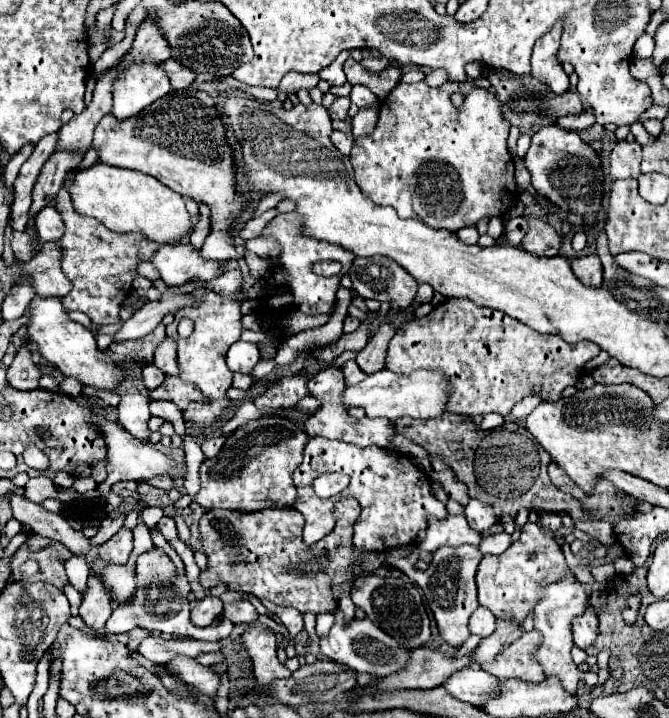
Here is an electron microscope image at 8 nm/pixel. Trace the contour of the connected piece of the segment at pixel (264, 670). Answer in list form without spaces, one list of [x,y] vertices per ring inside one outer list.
[[[253,627],[241,639],[253,659],[253,675],[261,687],[269,687],[273,681],[291,675],[291,671],[277,659],[277,641],[273,631],[265,627]]]

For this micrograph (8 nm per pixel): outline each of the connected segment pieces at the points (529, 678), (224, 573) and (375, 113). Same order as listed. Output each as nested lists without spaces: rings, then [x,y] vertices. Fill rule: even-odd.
[[[531,631],[513,641],[505,651],[501,651],[495,661],[487,663],[483,669],[499,679],[519,679],[525,683],[541,683],[547,679],[543,667],[535,659],[535,649],[541,643],[541,633]]]
[[[341,497],[335,503],[335,529],[323,537],[319,543],[307,547],[303,545],[303,517],[295,509],[267,509],[261,513],[237,513],[229,509],[211,509],[199,521],[199,539],[207,555],[207,569],[201,571],[199,583],[203,589],[213,589],[225,585],[229,591],[241,591],[255,595],[257,599],[267,599],[279,607],[295,607],[301,613],[333,613],[337,607],[337,597],[349,591],[353,583],[347,581],[347,569],[361,551],[353,549],[353,523],[359,517],[359,503],[353,497]]]
[[[371,107],[371,109],[363,109],[359,111],[355,117],[353,117],[353,135],[367,135],[375,129],[375,123],[377,123],[377,117],[379,117],[379,109],[377,107]]]

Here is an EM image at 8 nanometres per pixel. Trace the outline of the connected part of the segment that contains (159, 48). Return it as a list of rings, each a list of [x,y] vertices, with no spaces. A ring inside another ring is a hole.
[[[147,21],[141,25],[141,29],[137,31],[137,37],[131,45],[131,53],[125,59],[131,57],[143,57],[143,55],[153,55],[155,61],[167,61],[171,57],[171,47],[167,43],[167,39],[163,37],[163,31],[159,29],[157,23]]]

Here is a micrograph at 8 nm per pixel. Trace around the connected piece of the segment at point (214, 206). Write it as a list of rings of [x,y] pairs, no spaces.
[[[175,89],[151,103],[131,119],[115,119],[105,115],[93,137],[93,147],[99,151],[99,161],[115,167],[125,167],[153,175],[163,185],[211,209],[211,231],[201,253],[207,259],[239,259],[235,237],[227,235],[237,217],[247,207],[247,197],[237,193],[233,149],[227,143],[225,123],[209,93],[197,89]]]

